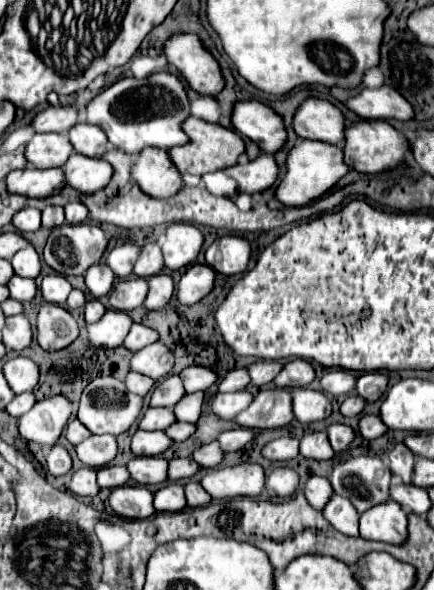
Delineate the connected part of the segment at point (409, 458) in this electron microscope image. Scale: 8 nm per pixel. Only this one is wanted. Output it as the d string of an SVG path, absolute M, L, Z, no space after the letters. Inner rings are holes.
M396 444L388 458L390 458L390 470L392 470L392 474L396 478L402 478L404 484L412 484L416 456L404 444Z

